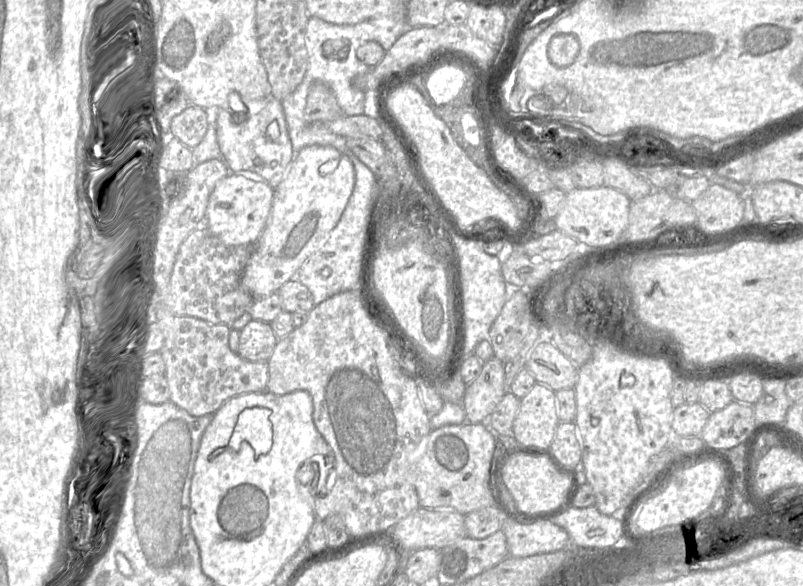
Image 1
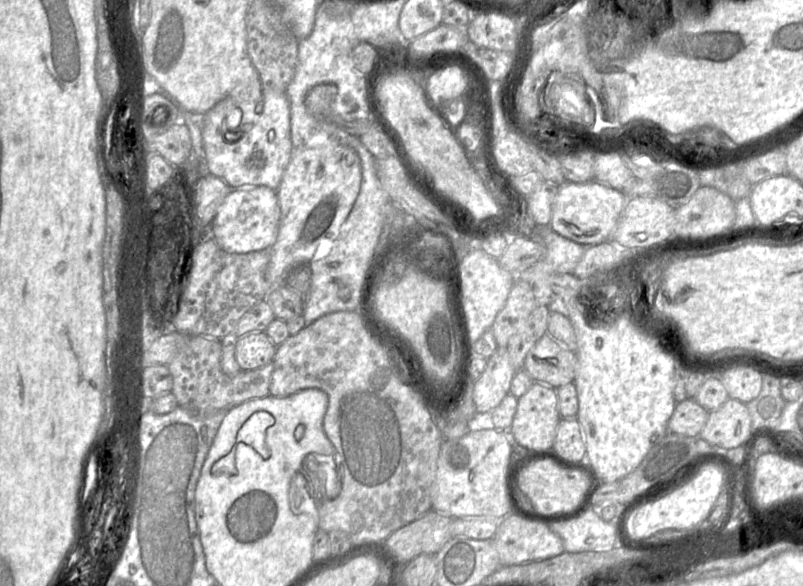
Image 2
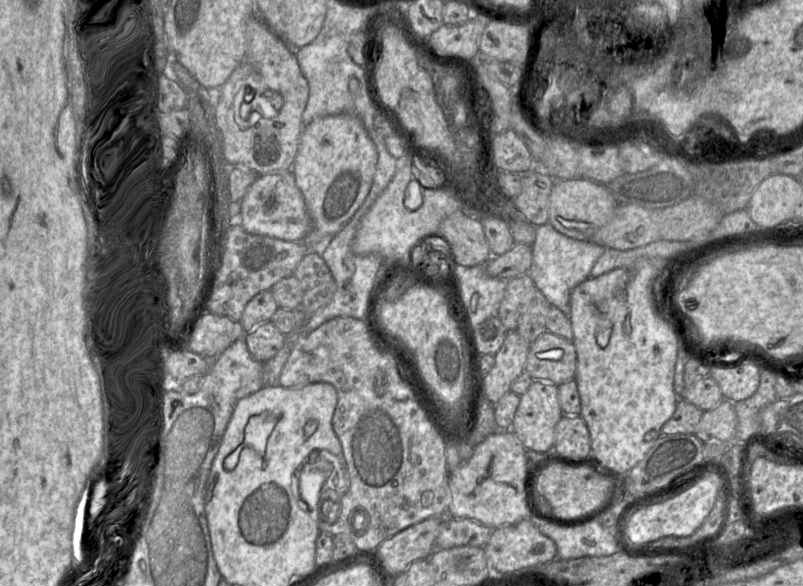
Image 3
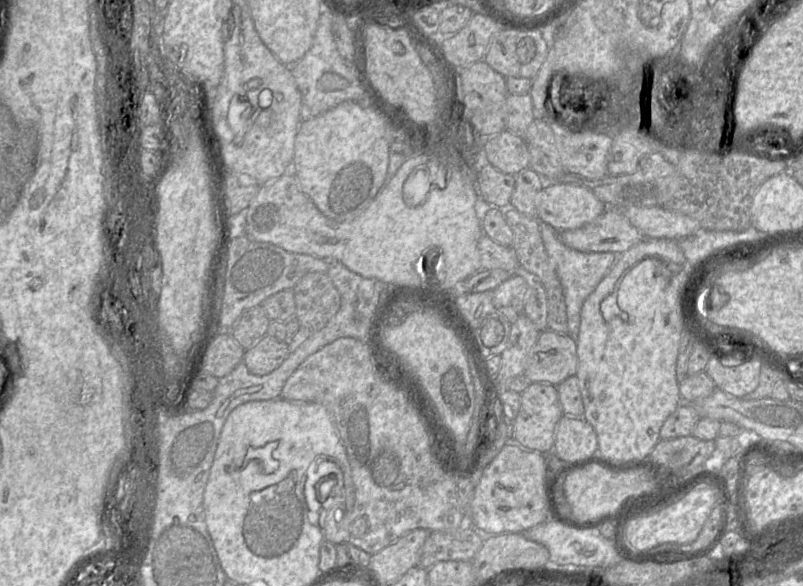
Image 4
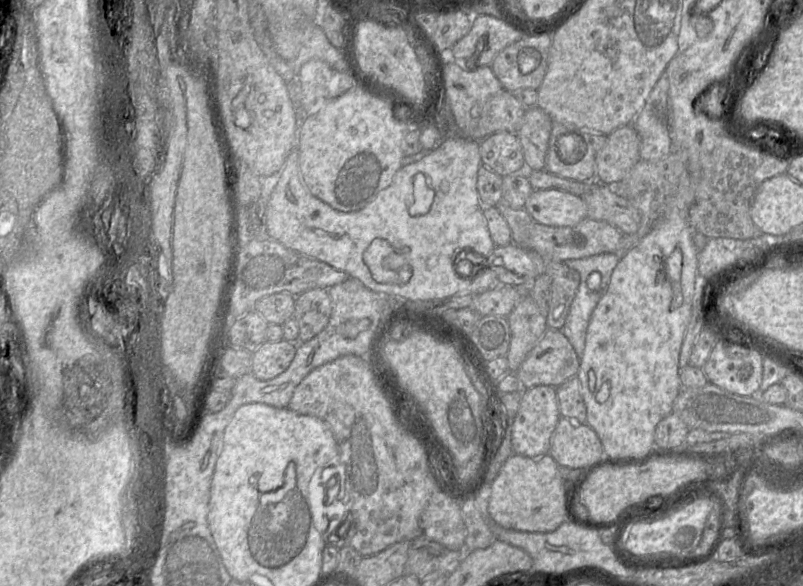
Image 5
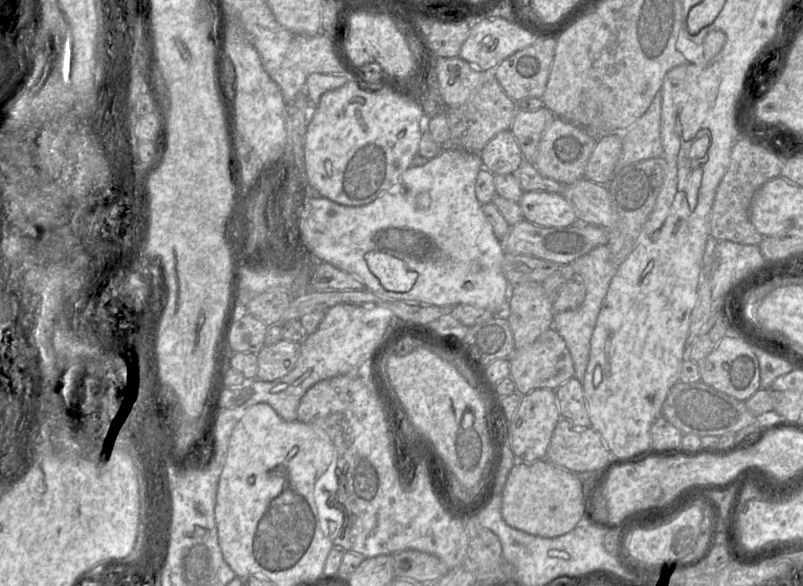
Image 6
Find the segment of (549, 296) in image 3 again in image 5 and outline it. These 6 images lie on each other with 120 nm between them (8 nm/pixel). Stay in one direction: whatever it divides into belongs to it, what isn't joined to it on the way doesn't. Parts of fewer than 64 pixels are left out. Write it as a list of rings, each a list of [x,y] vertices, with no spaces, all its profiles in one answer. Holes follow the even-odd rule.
[[[602,253],[590,257],[563,261],[567,267],[577,271],[580,275],[580,283],[577,292],[571,303],[565,323],[561,328],[562,333],[574,348],[579,361],[584,352],[586,332],[591,315],[597,303],[607,290],[611,274],[616,267],[619,258],[620,257],[615,253]]]

